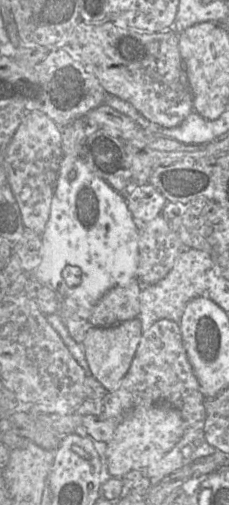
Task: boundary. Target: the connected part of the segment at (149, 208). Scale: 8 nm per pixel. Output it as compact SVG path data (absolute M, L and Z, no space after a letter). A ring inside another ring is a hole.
M152 184L134 187L126 200L128 209L138 223L147 223L158 217L167 203Z

